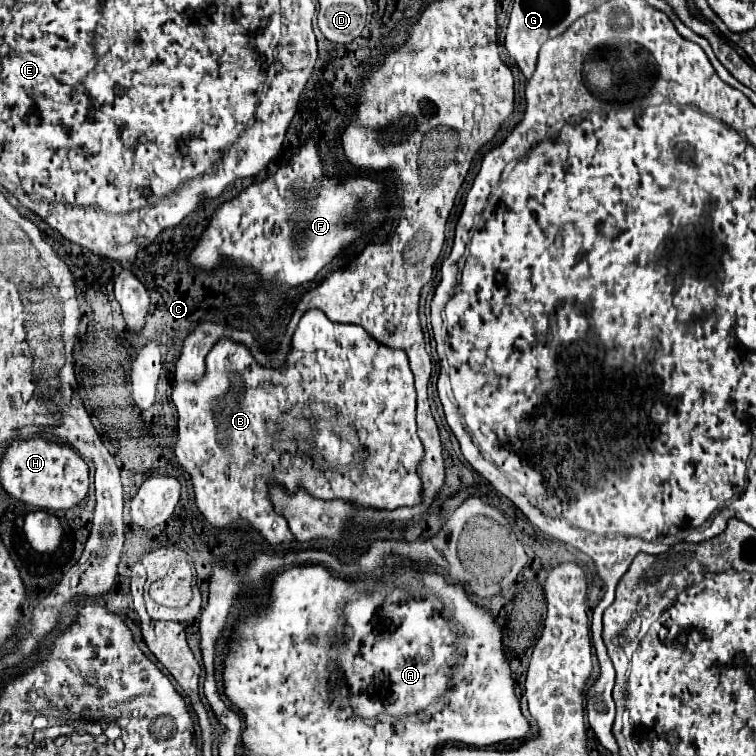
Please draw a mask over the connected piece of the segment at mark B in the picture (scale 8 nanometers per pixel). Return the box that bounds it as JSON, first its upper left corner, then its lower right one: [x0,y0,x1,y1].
[173,309,423,546]

